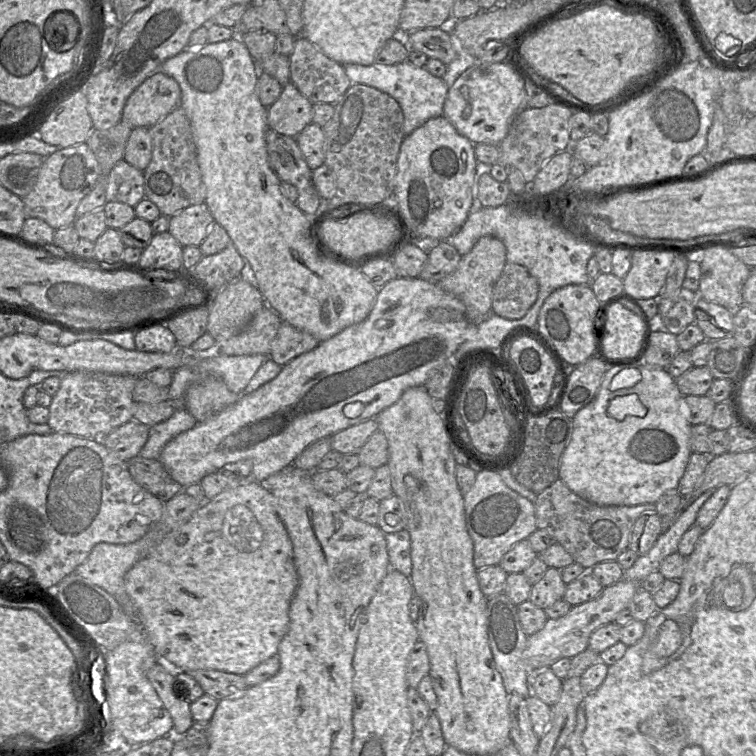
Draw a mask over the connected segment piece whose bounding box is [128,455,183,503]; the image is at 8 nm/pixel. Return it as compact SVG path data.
M137 455L128 461L128 469L137 484L163 503L183 490L183 487L172 479L158 459L147 459Z

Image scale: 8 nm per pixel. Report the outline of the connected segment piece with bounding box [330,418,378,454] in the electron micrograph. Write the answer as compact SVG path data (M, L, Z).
M367 419L333 434L330 437L331 448L341 454L358 453L368 438L377 430L377 419Z

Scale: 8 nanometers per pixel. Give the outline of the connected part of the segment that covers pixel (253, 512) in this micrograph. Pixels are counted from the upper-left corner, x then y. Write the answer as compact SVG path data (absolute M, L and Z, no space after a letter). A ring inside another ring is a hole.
M245 481L238 487L225 490L213 499L204 501L188 521L169 532L148 556L127 571L124 586L137 610L137 621L141 624L147 640L158 658L173 670L214 669L245 676L263 661L277 655L279 644L289 628L290 602L298 586L293 544L277 513L272 493L259 482Z

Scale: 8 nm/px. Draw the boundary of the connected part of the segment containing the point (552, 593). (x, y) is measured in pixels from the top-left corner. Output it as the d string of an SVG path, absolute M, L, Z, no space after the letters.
M548 567L543 577L532 585L528 600L540 608L546 609L563 599L566 585L561 577L561 569Z

